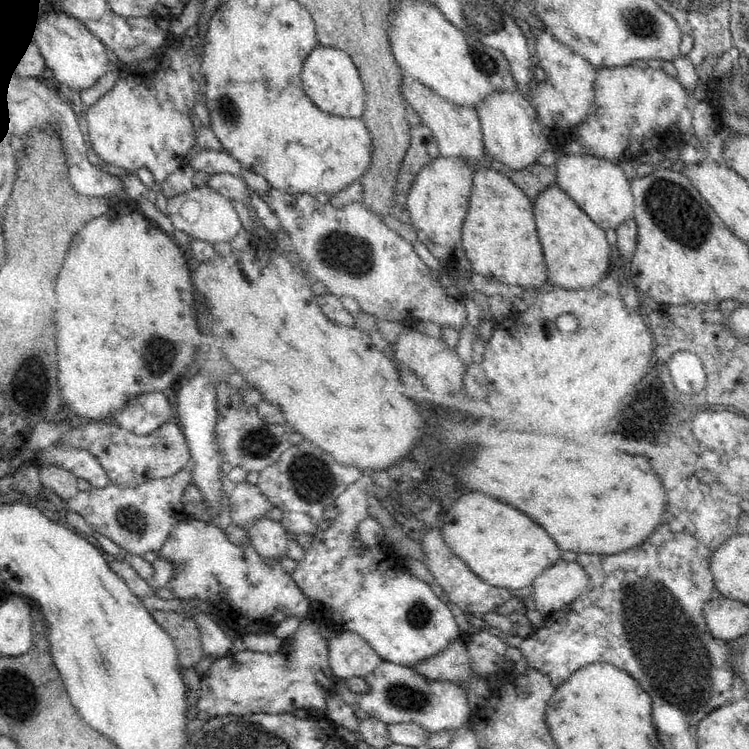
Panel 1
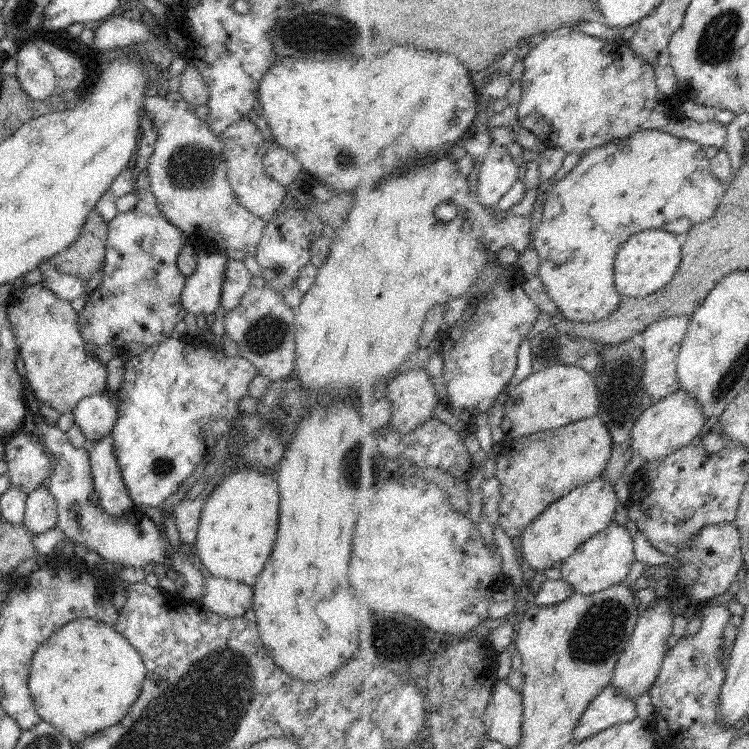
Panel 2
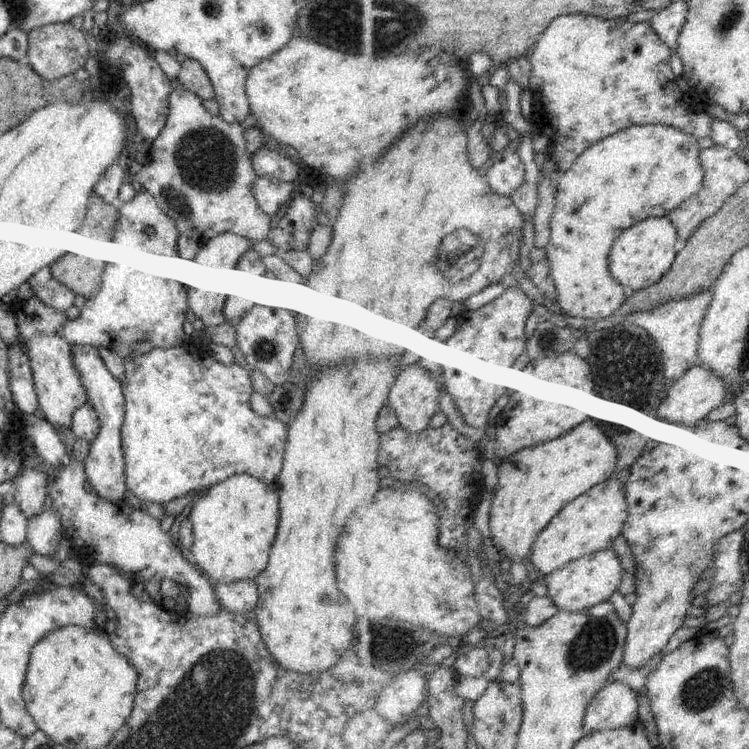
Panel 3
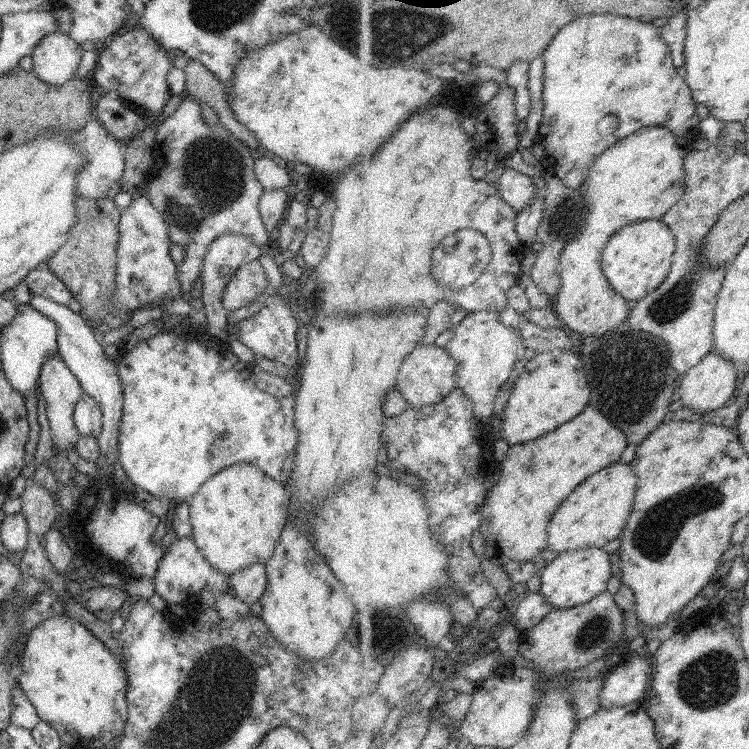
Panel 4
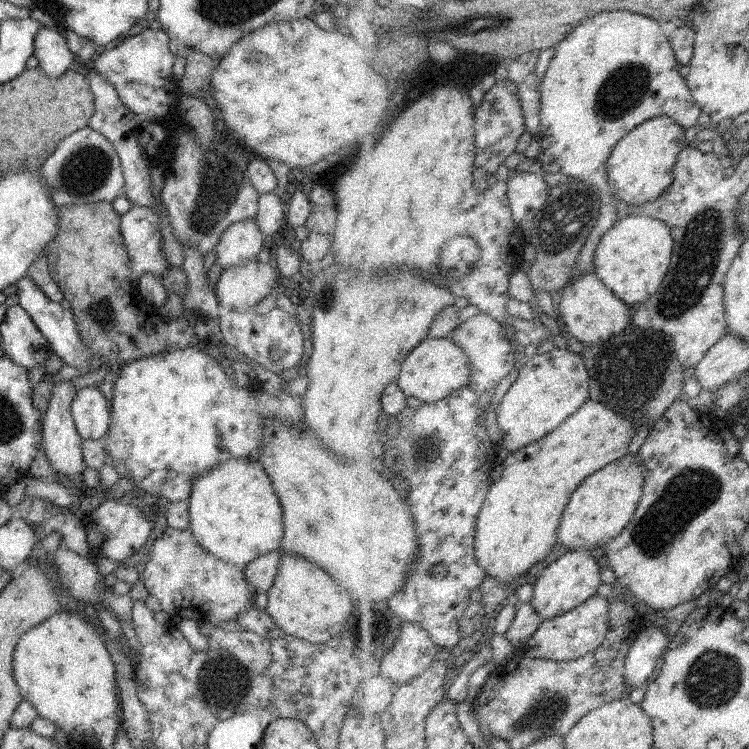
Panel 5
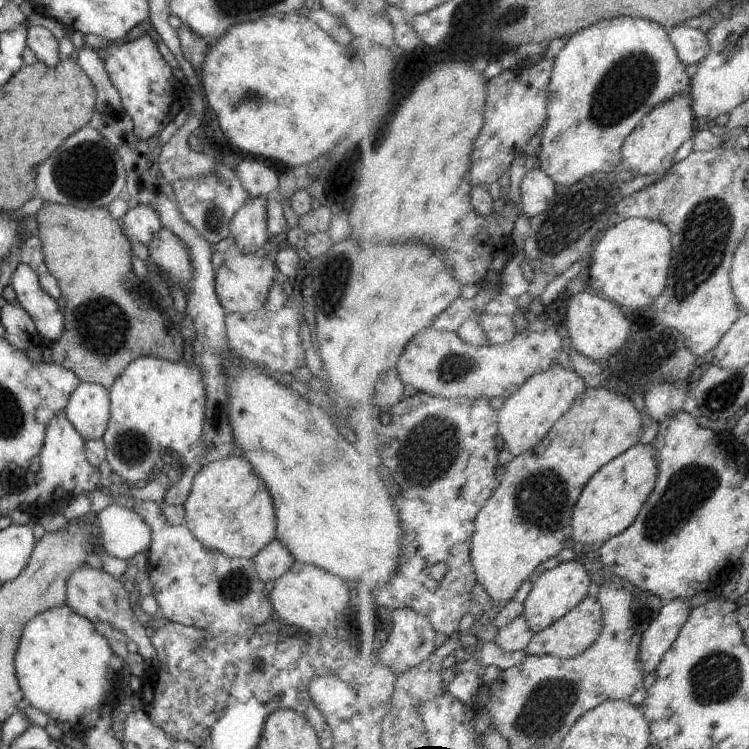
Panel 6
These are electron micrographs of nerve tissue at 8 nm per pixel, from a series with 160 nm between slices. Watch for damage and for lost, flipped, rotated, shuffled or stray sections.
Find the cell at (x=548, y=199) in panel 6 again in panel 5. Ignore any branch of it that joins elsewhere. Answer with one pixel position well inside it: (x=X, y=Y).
(x=528, y=193)

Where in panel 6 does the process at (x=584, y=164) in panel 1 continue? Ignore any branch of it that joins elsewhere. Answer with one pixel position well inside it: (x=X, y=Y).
(x=558, y=591)

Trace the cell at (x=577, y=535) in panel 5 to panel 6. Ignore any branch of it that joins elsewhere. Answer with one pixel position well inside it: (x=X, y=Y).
(x=612, y=502)

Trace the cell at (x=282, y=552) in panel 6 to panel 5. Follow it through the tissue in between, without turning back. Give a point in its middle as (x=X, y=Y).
(x=260, y=573)

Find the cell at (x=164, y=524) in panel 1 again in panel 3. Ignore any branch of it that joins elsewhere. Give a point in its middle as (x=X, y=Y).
(x=199, y=172)

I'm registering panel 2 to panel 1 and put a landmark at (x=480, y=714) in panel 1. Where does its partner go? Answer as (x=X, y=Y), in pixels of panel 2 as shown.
(x=70, y=557)

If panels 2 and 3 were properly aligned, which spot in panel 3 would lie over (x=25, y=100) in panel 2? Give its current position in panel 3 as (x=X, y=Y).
(x=28, y=87)

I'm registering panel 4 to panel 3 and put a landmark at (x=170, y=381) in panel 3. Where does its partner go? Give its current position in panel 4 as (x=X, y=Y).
(x=172, y=372)

